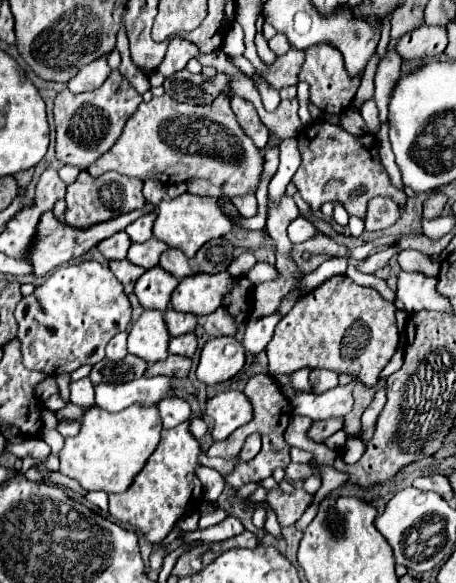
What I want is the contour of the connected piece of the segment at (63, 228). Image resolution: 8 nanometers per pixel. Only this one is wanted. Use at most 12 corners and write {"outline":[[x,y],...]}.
{"outline":[[142,210],[76,230],[46,212],[38,224],[32,266],[46,276],[124,230]]}

